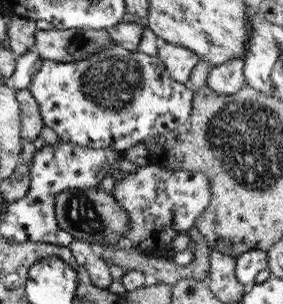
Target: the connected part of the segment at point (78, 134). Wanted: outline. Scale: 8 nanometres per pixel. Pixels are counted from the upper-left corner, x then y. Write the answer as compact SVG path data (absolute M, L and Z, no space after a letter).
M114 42L85 60L72 63L56 63L43 59L41 68L29 87L37 101L45 123L62 141L86 148L112 148L116 152L130 150L136 144L158 135L169 135L191 116L193 91L188 84L173 80L157 56L148 56L130 50L120 42Z

